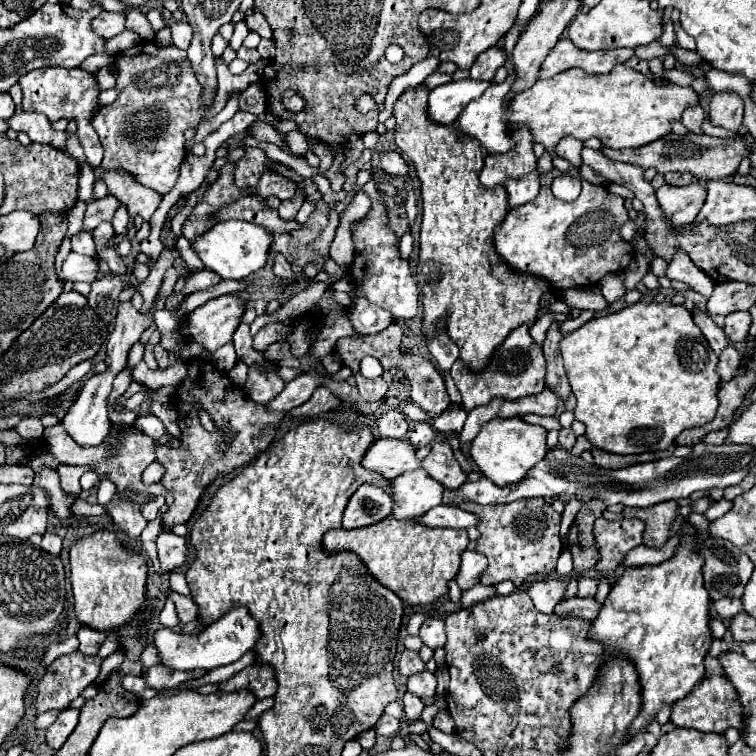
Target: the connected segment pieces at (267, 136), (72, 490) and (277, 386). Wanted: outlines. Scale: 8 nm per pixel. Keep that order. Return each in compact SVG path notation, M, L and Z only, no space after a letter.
M254 123L254 125L250 125L250 127L248 127L248 133L250 133L254 139L258 139L258 141L274 143L274 145L278 145L284 153L294 155L294 153L290 151L290 147L286 145L286 133L282 133L282 131L274 129L274 127L272 127L272 125L268 125L268 123Z
M60 463L60 465L56 467L56 471L58 471L58 475L60 475L62 489L64 489L66 493L70 493L70 495L78 495L78 493L80 493L80 483L78 483L78 479L80 479L82 473L90 471L90 467L88 467L88 465L78 467L78 465L62 465L62 463Z
M252 365L248 371L248 381L246 381L244 389L246 389L248 397L256 403L266 403L284 389L284 383L272 373L272 367L268 371L270 373L260 373L256 365Z

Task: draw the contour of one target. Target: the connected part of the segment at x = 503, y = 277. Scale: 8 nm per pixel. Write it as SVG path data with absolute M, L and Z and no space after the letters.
M416 87L416 89L408 89L394 105L394 117L396 117L394 141L398 149L412 159L418 179L422 181L424 213L422 213L422 229L420 229L420 261L416 269L418 285L422 289L422 305L424 305L422 337L424 341L436 337L438 321L444 319L446 335L460 349L458 359L470 371L484 371L484 367L488 367L492 359L494 349L508 337L510 331L514 331L520 325L528 325L528 327L534 325L540 309L538 305L540 297L550 289L550 285L544 279L532 275L516 275L498 259L492 237L494 237L494 229L504 221L504 215L508 213L506 191L504 187L494 187L492 191L486 191L480 185L478 175L484 163L484 153L480 145L474 143L470 137L460 139L452 125L444 127L428 121L426 101L428 101L428 91L424 87Z

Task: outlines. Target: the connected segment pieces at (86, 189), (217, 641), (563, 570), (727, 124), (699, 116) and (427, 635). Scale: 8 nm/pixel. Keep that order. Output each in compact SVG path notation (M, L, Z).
M85 163L80 168L78 179L78 199L81 201L94 200L93 186L96 182L94 168Z
M236 607L200 633L184 635L172 629L158 629L154 633L154 647L164 667L170 667L176 671L194 671L194 669L210 671L214 667L222 667L222 665L228 665L240 659L246 651L254 647L258 637L260 637L258 623L250 617L246 607Z
M564 549L560 559L558 559L558 565L556 565L556 573L560 577L568 577L572 573L572 557L570 557L570 551Z
M730 91L714 93L710 99L708 117L714 125L736 133L742 127L742 109L744 109L744 103L736 93L730 93Z
M696 105L696 107L686 107L686 111L684 111L684 115L682 115L682 125L688 129L688 131L692 131L692 133L702 133L700 131L700 125L702 125L702 121L704 121L704 109L700 107L700 105Z
M428 617L422 627L420 627L420 639L424 641L424 645L428 645L430 649L438 649L444 647L446 643L446 635L444 635L444 621L436 619L436 617Z

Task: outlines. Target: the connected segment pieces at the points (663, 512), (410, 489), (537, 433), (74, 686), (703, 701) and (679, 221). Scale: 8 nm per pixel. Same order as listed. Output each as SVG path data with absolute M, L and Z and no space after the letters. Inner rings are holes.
M676 501L668 503L658 503L652 507L644 509L624 509L624 517L640 517L646 523L646 533L644 533L644 543L648 547L662 549L670 537L670 527L676 519Z
M416 469L390 479L390 495L394 499L394 519L414 519L442 503L444 487L430 479L424 469Z
M518 417L488 421L478 433L478 437L472 441L470 449L470 457L476 463L476 467L498 487L508 487L524 479L524 475L528 475L528 471L540 459L544 459L546 453L546 429L540 425L528 425Z
M80 651L58 657L38 683L36 709L44 713L48 709L66 709L84 687L96 681L100 673L102 657L88 657Z
M722 675L708 677L706 681L698 683L684 699L680 699L672 705L670 721L676 727L698 729L698 731L704 731L704 733L710 733L710 731L712 733L724 733L728 727L740 729L742 727L742 711L740 711L738 699L736 699L736 689Z
M696 179L686 187L664 185L656 191L656 199L660 203L664 217L672 225L680 227L680 225L694 221L696 213L700 211L702 203L706 199L706 187Z

